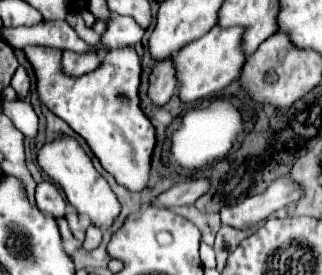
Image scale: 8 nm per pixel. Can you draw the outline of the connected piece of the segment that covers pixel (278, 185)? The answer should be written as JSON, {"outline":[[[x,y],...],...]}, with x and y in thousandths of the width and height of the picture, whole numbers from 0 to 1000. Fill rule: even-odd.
{"outline":[[[873,640],[835,676],[835,691],[798,713],[773,713],[748,742],[699,749],[686,764],[686,807],[736,836],[773,836],[780,822],[829,800],[848,771],[910,742],[922,713],[935,713],[935,698],[922,698],[922,676],[898,655],[898,640]]]}

